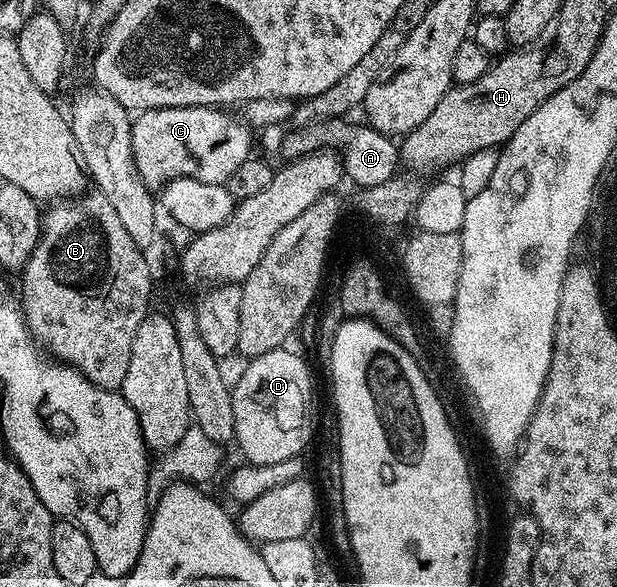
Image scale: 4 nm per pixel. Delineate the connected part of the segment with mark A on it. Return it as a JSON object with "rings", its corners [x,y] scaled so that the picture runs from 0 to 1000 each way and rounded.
{"rings":[[[558,201],[528,203],[519,213],[494,213],[488,223],[475,223],[455,244],[455,257],[462,267],[483,267],[498,264],[504,257],[522,252],[538,254],[549,261],[558,296],[566,298],[580,312],[580,320],[590,322],[621,315],[621,308],[637,303],[647,291],[647,250],[632,232],[614,227],[596,213],[571,216],[559,210]]]}

